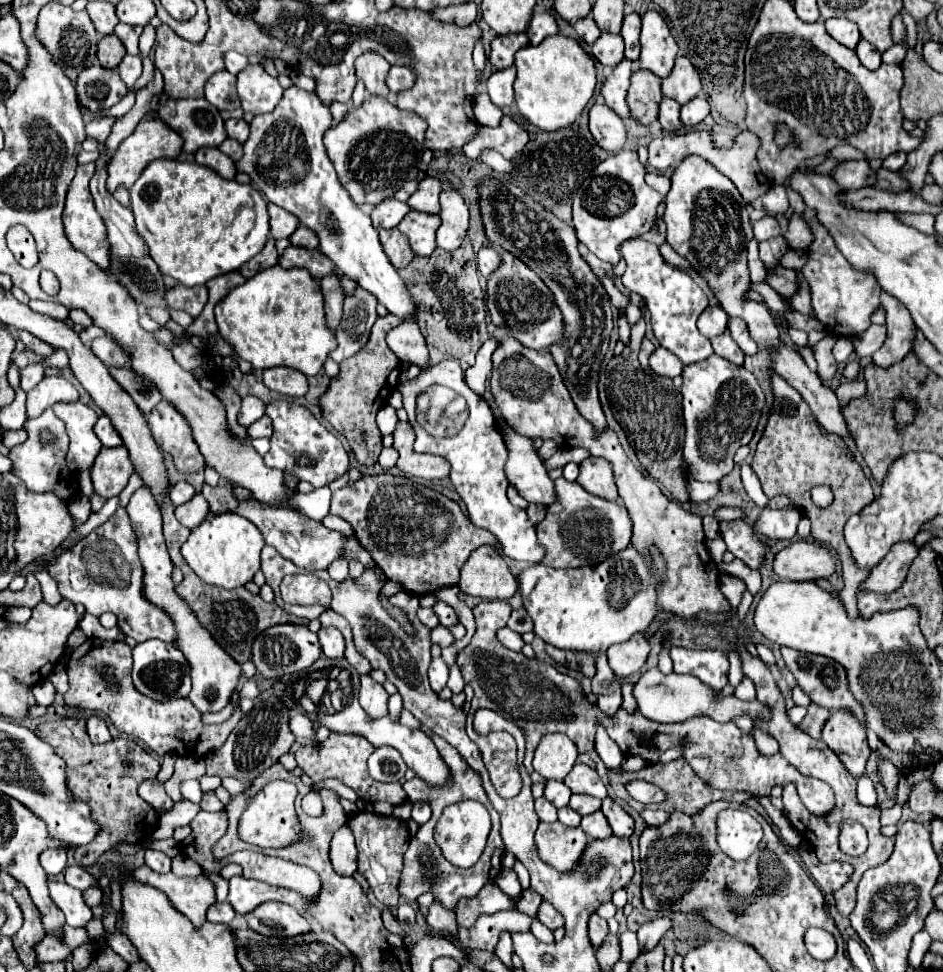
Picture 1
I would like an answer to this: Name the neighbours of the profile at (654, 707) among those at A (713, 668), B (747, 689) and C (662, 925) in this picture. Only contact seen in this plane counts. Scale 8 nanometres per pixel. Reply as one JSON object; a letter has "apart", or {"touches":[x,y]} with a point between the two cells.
{"A":{"touches":[698,679]},"B":{"touches":[743,699]},"C":"apart"}

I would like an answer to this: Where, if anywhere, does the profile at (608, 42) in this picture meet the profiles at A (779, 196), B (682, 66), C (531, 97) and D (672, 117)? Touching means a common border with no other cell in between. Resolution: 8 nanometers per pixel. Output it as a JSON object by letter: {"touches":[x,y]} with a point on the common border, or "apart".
{"A":"apart","B":"apart","C":{"touches":[593,57]},"D":"apart"}

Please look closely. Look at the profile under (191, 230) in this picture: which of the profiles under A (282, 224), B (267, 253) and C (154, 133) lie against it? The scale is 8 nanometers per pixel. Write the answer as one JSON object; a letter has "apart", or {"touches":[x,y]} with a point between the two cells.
{"A":{"touches":[268,219]},"B":{"touches":[259,251]},"C":{"touches":[148,164]}}

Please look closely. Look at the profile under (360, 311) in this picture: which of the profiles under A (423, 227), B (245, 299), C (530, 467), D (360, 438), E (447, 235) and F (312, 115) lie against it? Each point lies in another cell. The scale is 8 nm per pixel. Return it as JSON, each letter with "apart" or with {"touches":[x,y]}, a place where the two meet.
{"A":"apart","B":{"touches":[335,345]},"C":"apart","D":{"touches":[364,344]},"E":"apart","F":{"touches":[367,291]}}

